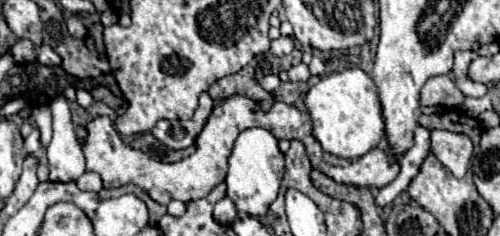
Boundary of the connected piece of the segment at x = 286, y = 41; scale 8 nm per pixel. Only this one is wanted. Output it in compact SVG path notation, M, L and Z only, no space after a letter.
M281 36L281 38L277 38L277 40L271 42L271 50L269 52L273 56L285 56L291 50L293 50L293 38L291 36Z

